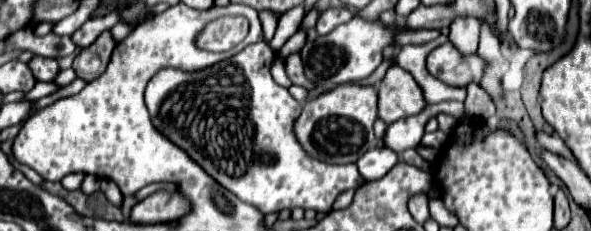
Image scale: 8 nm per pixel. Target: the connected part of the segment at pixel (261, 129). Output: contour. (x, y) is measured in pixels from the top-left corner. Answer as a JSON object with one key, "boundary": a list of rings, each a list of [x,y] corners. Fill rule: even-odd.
{"boundary":[[[262,41],[248,45],[238,55],[198,73],[162,69],[162,73],[156,73],[146,87],[146,107],[158,131],[170,137],[170,141],[178,147],[186,149],[186,153],[190,153],[190,157],[194,157],[194,161],[198,161],[214,179],[218,179],[222,187],[230,189],[240,201],[254,205],[262,215],[296,207],[328,213],[340,193],[348,189],[358,191],[366,181],[354,163],[330,165],[304,153],[292,131],[294,117],[298,117],[302,105],[288,93],[288,89],[274,83],[270,75],[272,61],[274,53],[268,43]]]}

